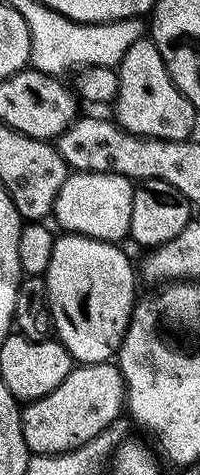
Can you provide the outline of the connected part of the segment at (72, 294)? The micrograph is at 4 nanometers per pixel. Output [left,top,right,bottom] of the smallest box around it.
[43,233,139,364]

